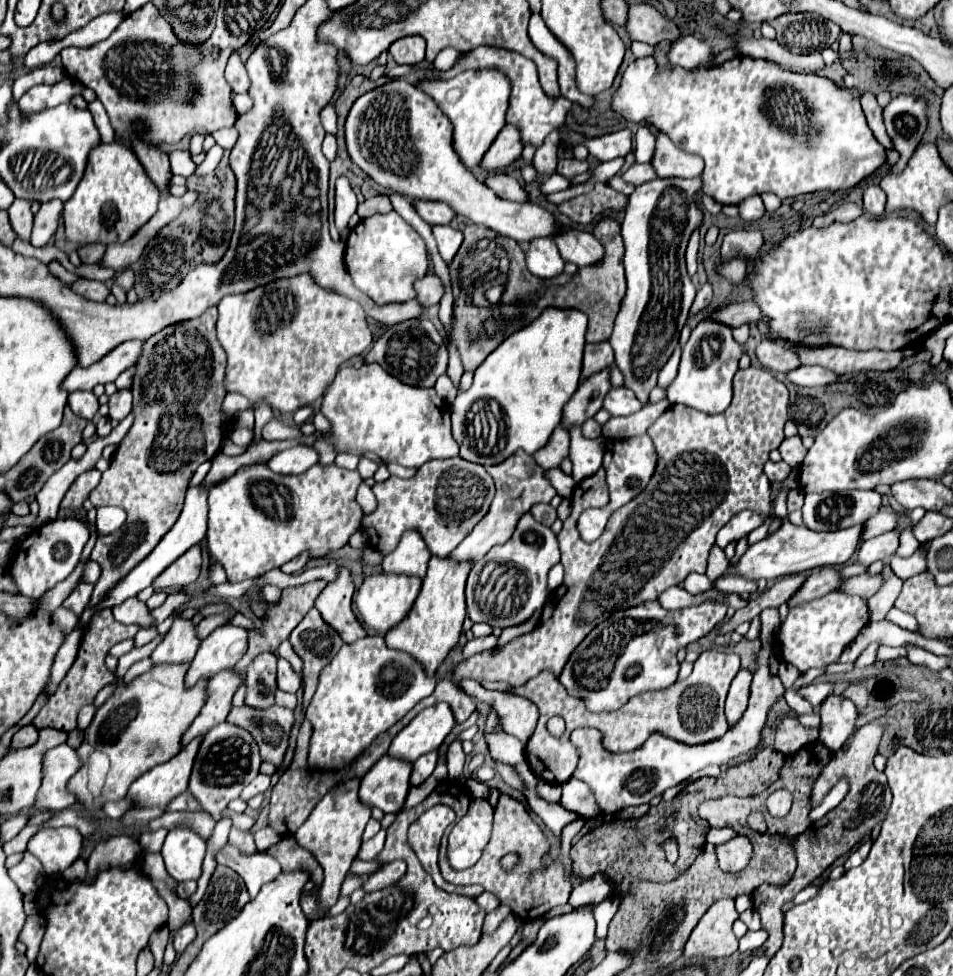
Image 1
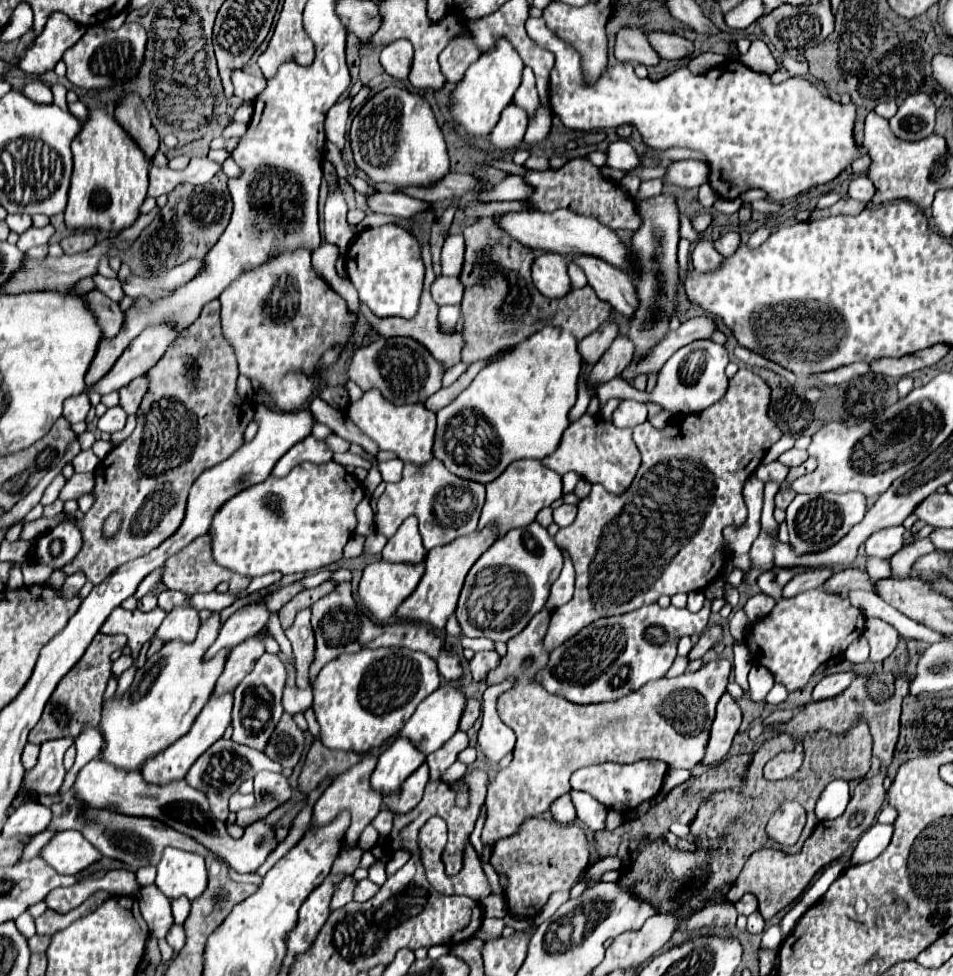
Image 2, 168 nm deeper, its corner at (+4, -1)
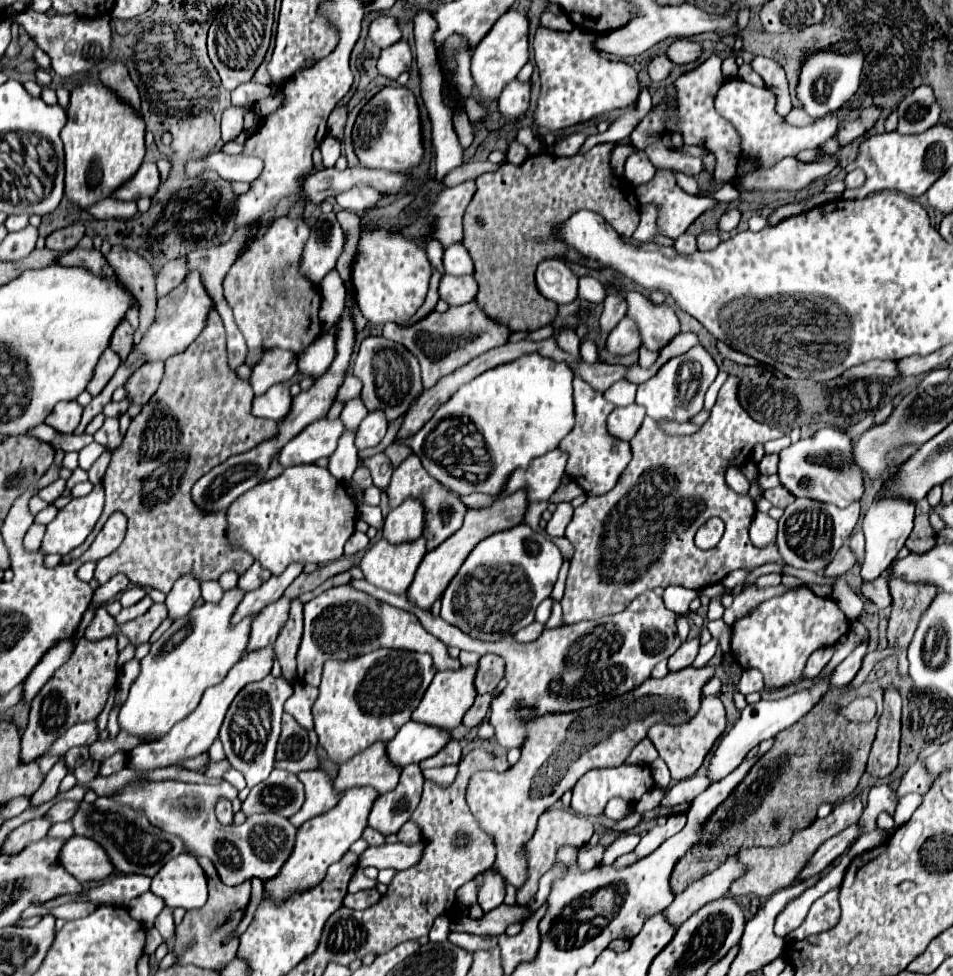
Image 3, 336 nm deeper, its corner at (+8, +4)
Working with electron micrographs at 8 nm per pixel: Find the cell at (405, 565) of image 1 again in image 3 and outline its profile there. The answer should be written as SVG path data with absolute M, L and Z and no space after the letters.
M405 500L385 518L383 538L391 544L415 542L423 532L423 506L417 500Z

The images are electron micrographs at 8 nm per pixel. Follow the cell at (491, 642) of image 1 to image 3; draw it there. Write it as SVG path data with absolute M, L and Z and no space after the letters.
M485 654L479 658L479 670L475 674L475 690L477 694L493 692L499 684L499 680L505 674L503 658L497 654Z

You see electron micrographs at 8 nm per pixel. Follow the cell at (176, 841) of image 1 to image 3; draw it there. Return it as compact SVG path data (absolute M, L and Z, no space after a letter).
M179 854L155 876L151 890L161 896L167 908L201 908L207 902L207 878L197 858Z

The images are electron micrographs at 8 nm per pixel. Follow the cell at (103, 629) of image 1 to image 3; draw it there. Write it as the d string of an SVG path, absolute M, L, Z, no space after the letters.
M85 636L77 642L73 656L49 678L31 704L29 726L21 738L21 756L25 762L37 760L67 728L77 722L91 722L99 716L107 702L107 692L117 678L117 638L109 636L103 640L87 640Z

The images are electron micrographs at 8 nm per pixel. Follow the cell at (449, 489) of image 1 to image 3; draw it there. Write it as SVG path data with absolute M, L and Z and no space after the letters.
M409 454L393 472L389 488L387 488L387 498L389 498L389 510L401 506L407 498L415 498L421 500L423 508L425 508L425 528L423 528L423 538L427 540L427 550L437 548L443 540L447 540L453 532L457 532L463 526L463 518L467 514L467 506L461 502L459 494L445 490L445 486L431 478L427 474L427 470L423 468L423 464L419 462L417 454Z

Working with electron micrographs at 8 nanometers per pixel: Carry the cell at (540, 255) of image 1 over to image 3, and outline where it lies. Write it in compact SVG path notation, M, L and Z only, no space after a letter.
M547 258L537 266L539 292L557 304L569 304L577 298L577 276L559 258Z

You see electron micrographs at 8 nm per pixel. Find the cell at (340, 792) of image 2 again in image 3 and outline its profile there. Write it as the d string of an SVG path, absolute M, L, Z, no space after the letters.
M375 742L365 752L357 754L349 762L339 766L337 778L333 780L335 792L343 794L351 786L367 786L373 784L373 788L379 794L385 794L397 786L401 768L393 766L387 760L385 754L385 742Z

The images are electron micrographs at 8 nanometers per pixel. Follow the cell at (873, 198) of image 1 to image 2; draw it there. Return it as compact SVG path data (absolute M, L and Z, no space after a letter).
M865 175L855 177L855 179L849 183L849 191L847 191L847 195L849 195L851 199L865 201L865 203L871 201L873 193L875 193L875 187L873 187L873 183L871 183Z

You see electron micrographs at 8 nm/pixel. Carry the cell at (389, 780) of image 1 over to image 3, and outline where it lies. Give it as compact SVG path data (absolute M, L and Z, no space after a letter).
M407 722L397 732L397 736L387 742L387 758L393 766L399 768L419 764L421 760L437 754L449 738L451 734L445 730L417 722Z

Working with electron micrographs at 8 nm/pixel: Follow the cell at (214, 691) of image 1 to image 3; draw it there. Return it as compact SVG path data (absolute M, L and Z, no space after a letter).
M281 596L277 602L265 606L251 624L251 634L249 634L249 644L245 648L245 654L249 654L249 650L261 650L267 646L275 644L275 638L281 630L281 626L287 620L287 612L289 612L289 602L285 596Z

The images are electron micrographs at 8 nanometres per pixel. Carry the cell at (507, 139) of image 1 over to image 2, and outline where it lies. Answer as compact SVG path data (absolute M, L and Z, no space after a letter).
M509 103L503 113L499 123L495 125L495 129L491 131L491 141L495 147L501 149L511 149L517 147L523 141L525 129L529 123L529 115L525 109L517 107L515 103Z

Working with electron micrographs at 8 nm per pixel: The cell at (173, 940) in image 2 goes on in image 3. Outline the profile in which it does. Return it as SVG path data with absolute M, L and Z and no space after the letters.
M165 908L165 910L157 916L155 928L161 932L161 936L163 936L165 942L175 936L175 928L177 928L177 926L175 926L175 922L173 922L173 910L171 910L171 908Z

